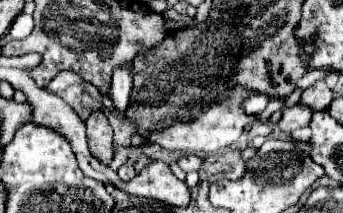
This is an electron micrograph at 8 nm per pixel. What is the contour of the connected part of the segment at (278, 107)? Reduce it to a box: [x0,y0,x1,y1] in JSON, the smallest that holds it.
[256,99,285,121]

